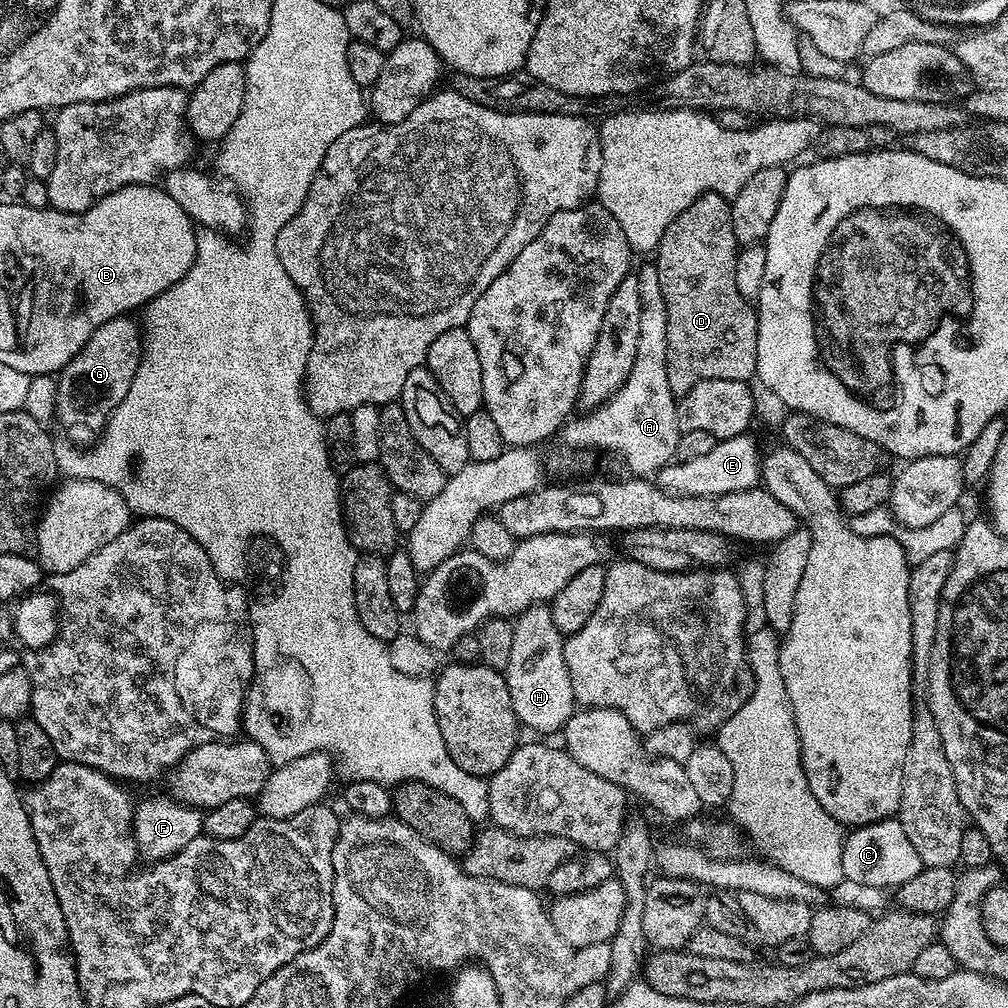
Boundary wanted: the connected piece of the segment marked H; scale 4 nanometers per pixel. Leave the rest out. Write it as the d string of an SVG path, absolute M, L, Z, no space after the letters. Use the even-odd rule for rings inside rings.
M547 603L531 604L515 617L512 629L514 647L510 650L510 662L502 671L517 721L532 732L559 733L578 708L566 670L565 633L554 626L552 609Z

